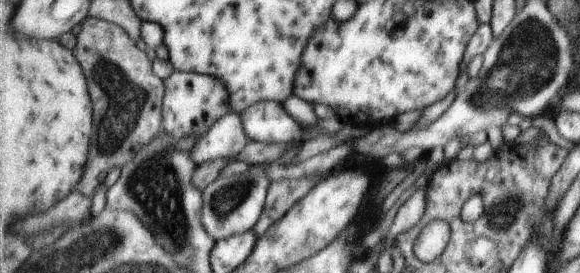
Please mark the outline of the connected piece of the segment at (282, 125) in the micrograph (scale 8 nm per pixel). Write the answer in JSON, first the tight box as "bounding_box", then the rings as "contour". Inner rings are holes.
{"bounding_box":[242,100,304,143],"contour":[[[265,100],[242,113],[244,130],[250,141],[275,143],[302,139],[304,128],[289,115],[283,103]]]}

